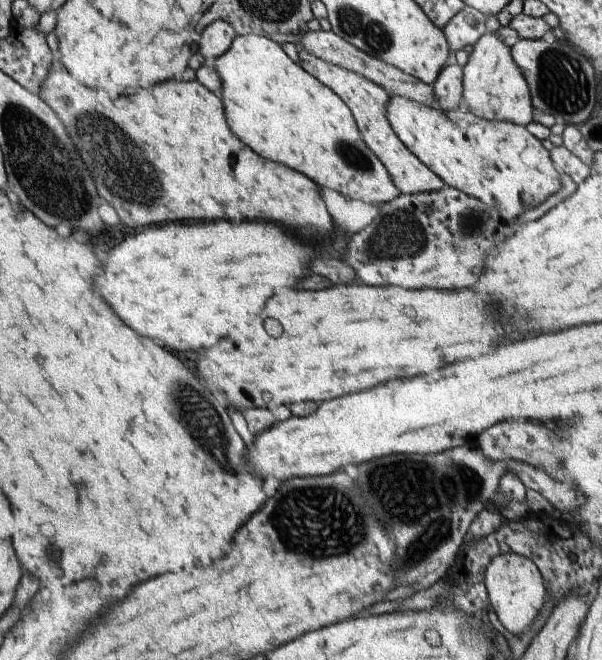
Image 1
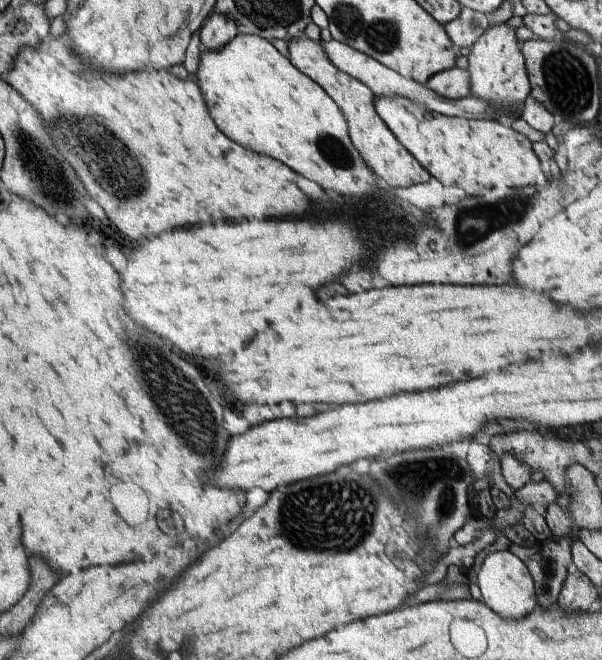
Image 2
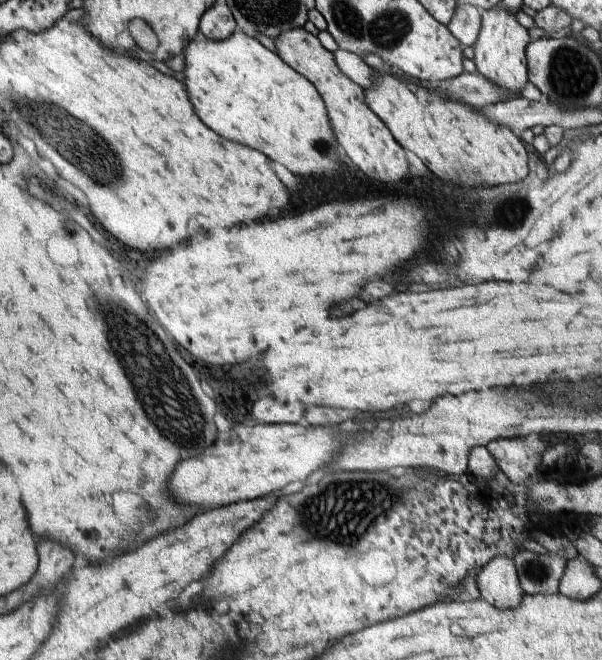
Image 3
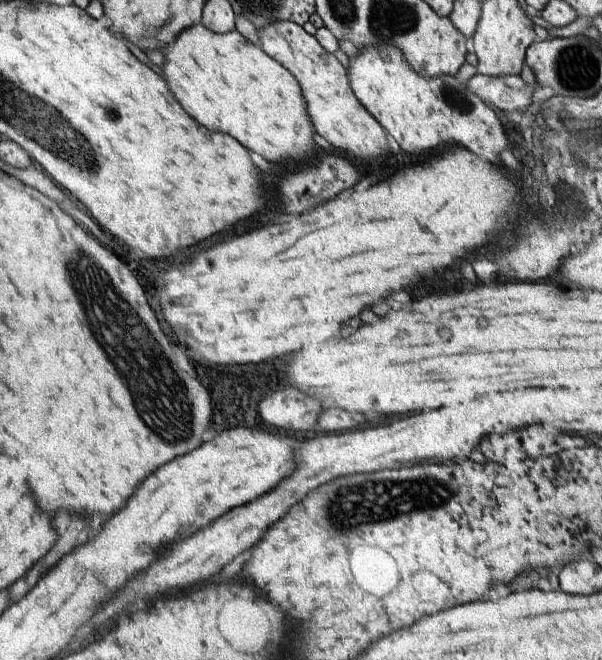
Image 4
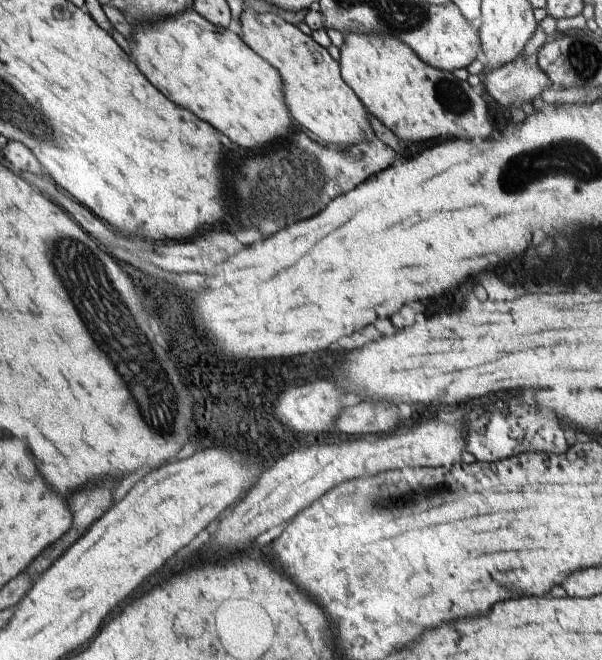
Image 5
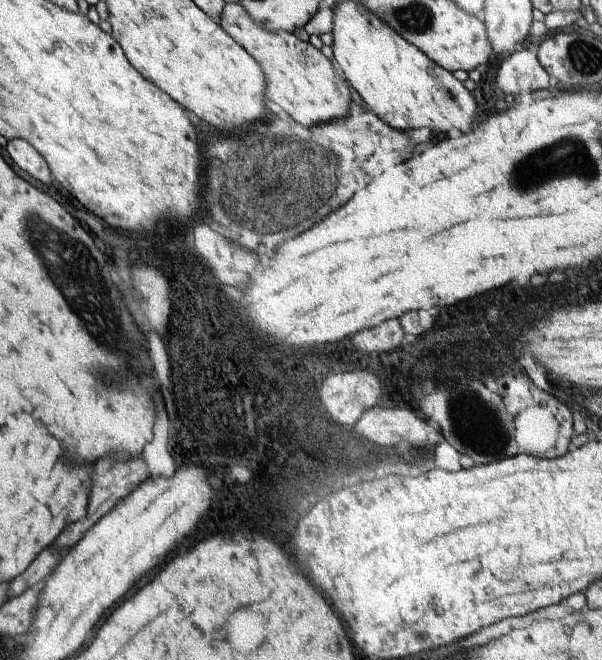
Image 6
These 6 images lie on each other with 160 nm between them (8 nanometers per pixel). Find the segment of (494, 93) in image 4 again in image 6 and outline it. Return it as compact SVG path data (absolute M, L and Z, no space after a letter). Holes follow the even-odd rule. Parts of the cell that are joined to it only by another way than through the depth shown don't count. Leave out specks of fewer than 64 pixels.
M529 48L516 50L500 63L495 86L504 94L528 99L534 90L548 88L553 82L546 69L540 64L536 52Z

